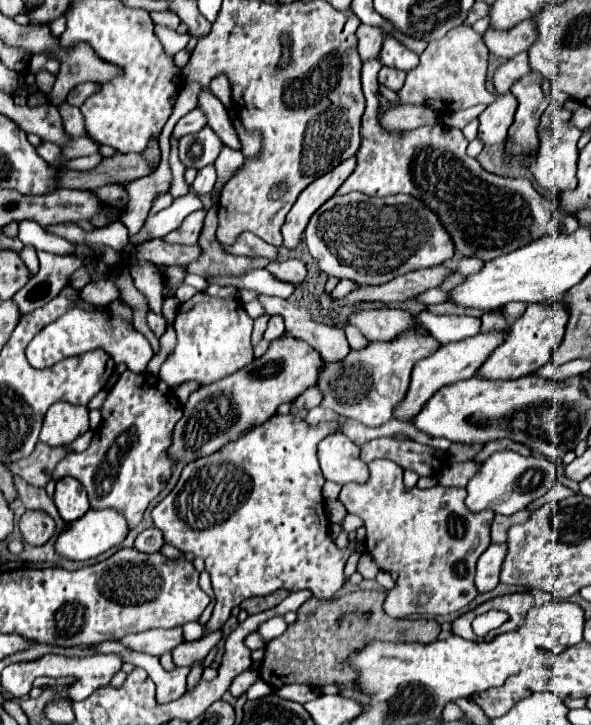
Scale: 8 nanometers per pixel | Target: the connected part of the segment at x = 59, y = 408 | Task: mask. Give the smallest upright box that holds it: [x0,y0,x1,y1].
[40,403,90,447]

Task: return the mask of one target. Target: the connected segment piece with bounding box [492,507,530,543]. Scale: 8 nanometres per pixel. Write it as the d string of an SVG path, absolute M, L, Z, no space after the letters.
M522 509L514 515L496 515L494 523L492 523L492 541L494 543L504 543L506 541L506 533L512 525L516 523L524 523L530 517L530 509Z

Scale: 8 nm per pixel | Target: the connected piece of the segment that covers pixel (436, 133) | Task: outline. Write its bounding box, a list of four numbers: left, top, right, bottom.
[338,59,560,261]

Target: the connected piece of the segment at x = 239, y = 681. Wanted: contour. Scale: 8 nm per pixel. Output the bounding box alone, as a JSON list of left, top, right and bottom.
[230,669,260,697]

